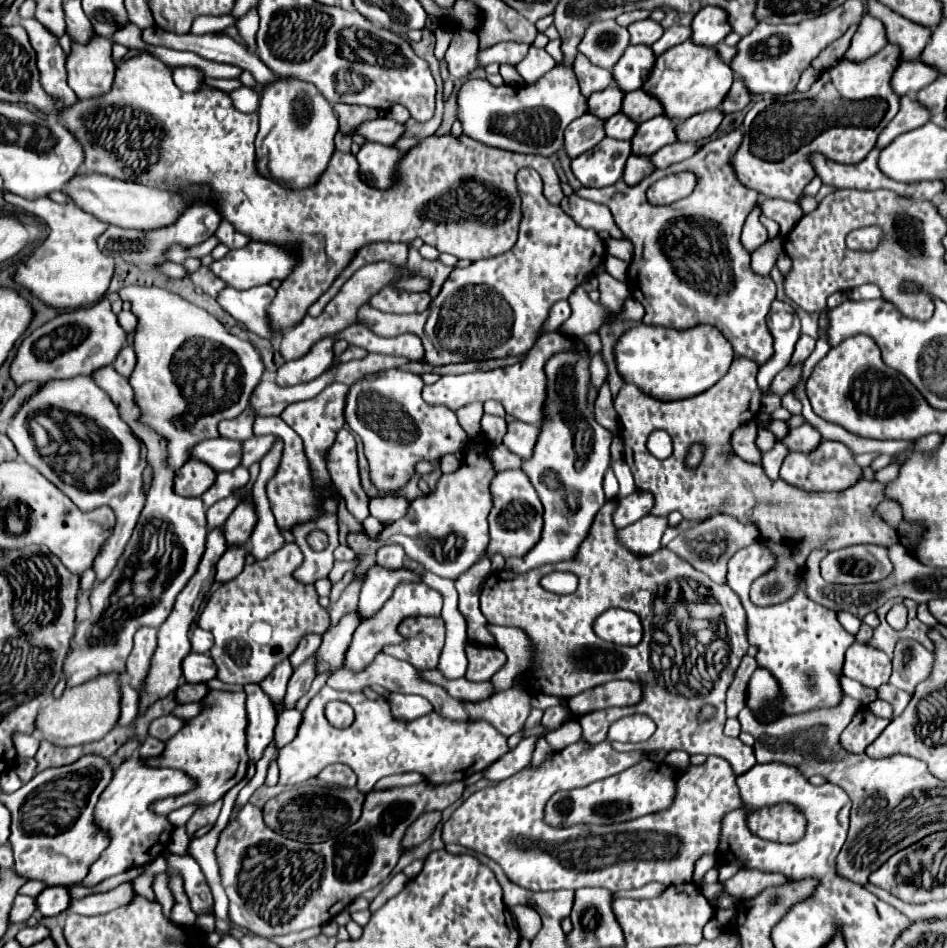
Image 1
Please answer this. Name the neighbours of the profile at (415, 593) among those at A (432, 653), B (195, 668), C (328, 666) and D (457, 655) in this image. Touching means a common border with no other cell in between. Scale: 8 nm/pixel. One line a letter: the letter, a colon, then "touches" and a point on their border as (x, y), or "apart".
A: touches (412, 616)
B: apart
C: touches (349, 643)
D: touches (437, 592)

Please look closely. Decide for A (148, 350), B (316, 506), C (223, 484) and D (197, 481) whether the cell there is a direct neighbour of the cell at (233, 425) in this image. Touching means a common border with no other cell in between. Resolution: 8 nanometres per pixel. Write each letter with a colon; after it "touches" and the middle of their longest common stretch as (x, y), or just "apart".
A: touches (229, 419)
B: touches (253, 425)
C: apart
D: apart

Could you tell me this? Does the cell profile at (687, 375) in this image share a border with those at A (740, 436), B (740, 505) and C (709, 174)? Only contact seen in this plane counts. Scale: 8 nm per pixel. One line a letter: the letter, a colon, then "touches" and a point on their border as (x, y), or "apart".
A: apart
B: touches (682, 398)
C: touches (695, 326)

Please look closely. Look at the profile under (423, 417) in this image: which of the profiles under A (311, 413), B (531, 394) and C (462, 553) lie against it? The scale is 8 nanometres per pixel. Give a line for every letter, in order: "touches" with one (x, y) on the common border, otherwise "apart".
A: touches (344, 404)
B: touches (434, 404)
C: touches (462, 428)

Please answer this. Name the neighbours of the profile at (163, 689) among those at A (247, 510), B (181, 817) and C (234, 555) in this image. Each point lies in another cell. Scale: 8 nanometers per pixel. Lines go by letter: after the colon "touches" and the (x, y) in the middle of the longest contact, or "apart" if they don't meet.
A: touches (224, 536)
B: apart
C: touches (217, 563)

